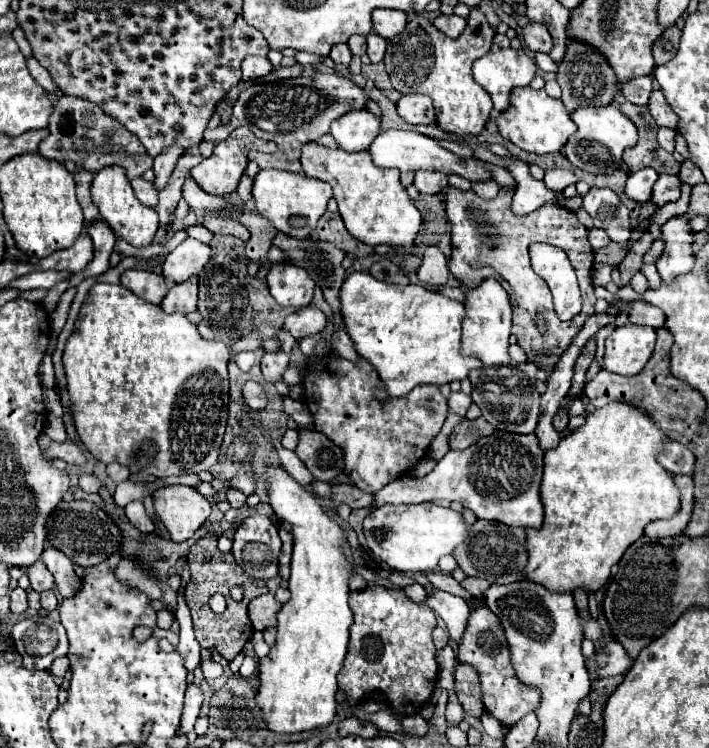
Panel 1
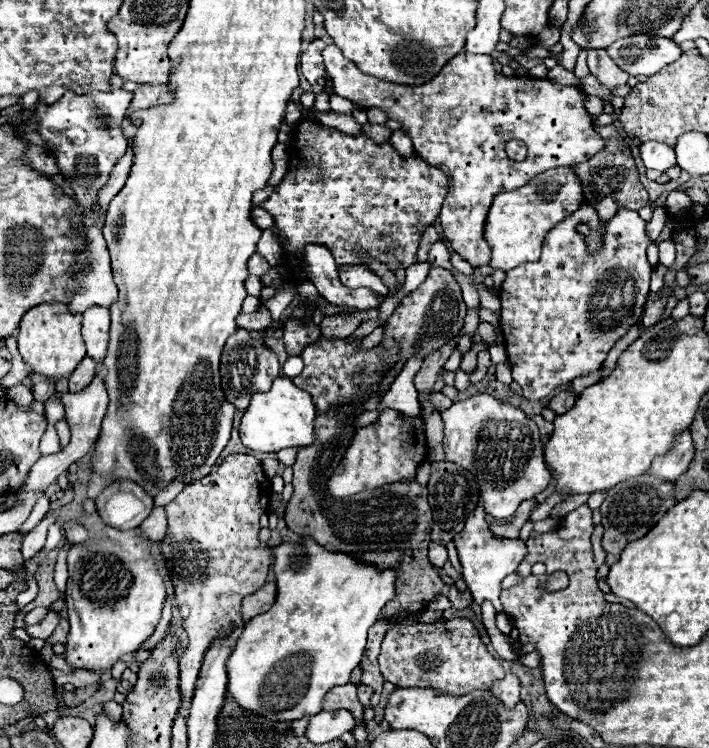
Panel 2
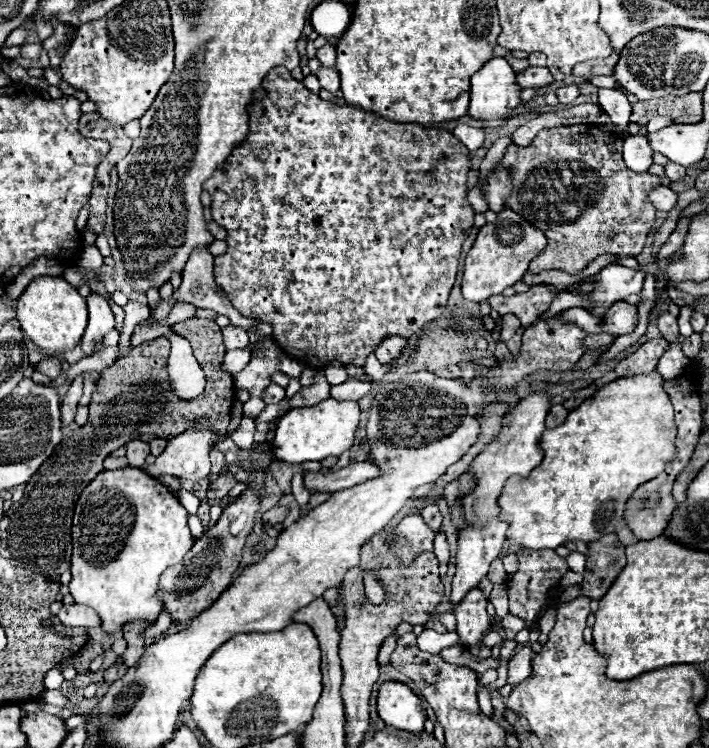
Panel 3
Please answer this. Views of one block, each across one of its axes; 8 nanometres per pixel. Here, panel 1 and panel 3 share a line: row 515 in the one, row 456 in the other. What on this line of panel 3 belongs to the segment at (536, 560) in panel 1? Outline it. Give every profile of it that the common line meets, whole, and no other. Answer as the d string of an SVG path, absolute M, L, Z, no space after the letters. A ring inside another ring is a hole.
M648 372L648 374L636 374L636 376L628 376L628 378L618 378L614 382L608 382L604 384L592 398L584 400L576 410L572 410L566 418L564 424L552 428L552 430L546 430L542 434L542 448L544 448L544 460L540 466L536 466L528 478L514 478L514 480L508 480L500 498L498 498L498 504L502 508L502 514L500 514L500 520L508 522L510 528L506 532L506 536L512 540L512 544L520 544L524 548L530 548L530 550L542 550L542 548L558 548L562 546L564 542L576 542L576 540L582 540L582 542L590 542L590 540L598 540L606 534L612 534L618 530L618 526L622 524L622 514L624 514L624 504L626 500L630 498L630 494L644 482L648 482L650 478L654 478L656 474L664 472L664 468L668 466L668 462L676 456L676 426L674 426L674 418L672 418L672 404L670 404L670 398L668 394L664 392L664 378L658 374L658 372Z

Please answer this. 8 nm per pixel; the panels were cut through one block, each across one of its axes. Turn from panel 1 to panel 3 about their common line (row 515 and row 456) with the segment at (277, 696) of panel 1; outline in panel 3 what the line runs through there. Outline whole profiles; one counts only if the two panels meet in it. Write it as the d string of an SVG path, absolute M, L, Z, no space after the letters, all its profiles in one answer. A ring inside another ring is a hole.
M322 400L314 406L306 408L292 408L288 410L274 432L272 438L272 452L278 460L288 464L302 464L302 462L320 462L328 456L340 456L344 450L350 450L354 442L354 432L358 428L360 408L358 402L352 400Z

